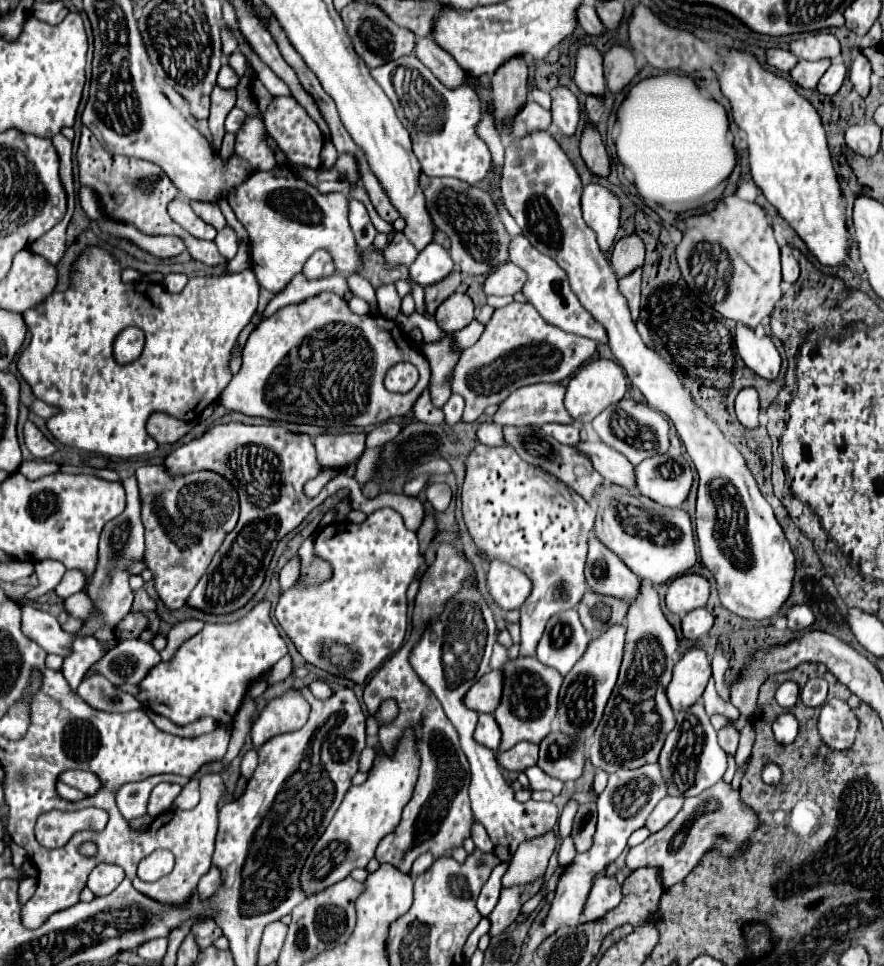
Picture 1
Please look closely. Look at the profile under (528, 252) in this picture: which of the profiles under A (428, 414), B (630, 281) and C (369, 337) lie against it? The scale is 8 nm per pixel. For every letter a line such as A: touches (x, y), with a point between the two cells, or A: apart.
A: apart
B: apart
C: apart

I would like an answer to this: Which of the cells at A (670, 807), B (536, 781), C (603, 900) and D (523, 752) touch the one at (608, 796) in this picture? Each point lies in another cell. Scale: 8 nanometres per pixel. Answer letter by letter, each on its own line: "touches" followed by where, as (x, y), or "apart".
A: touches (653, 809)
B: apart
C: touches (585, 901)
D: apart

